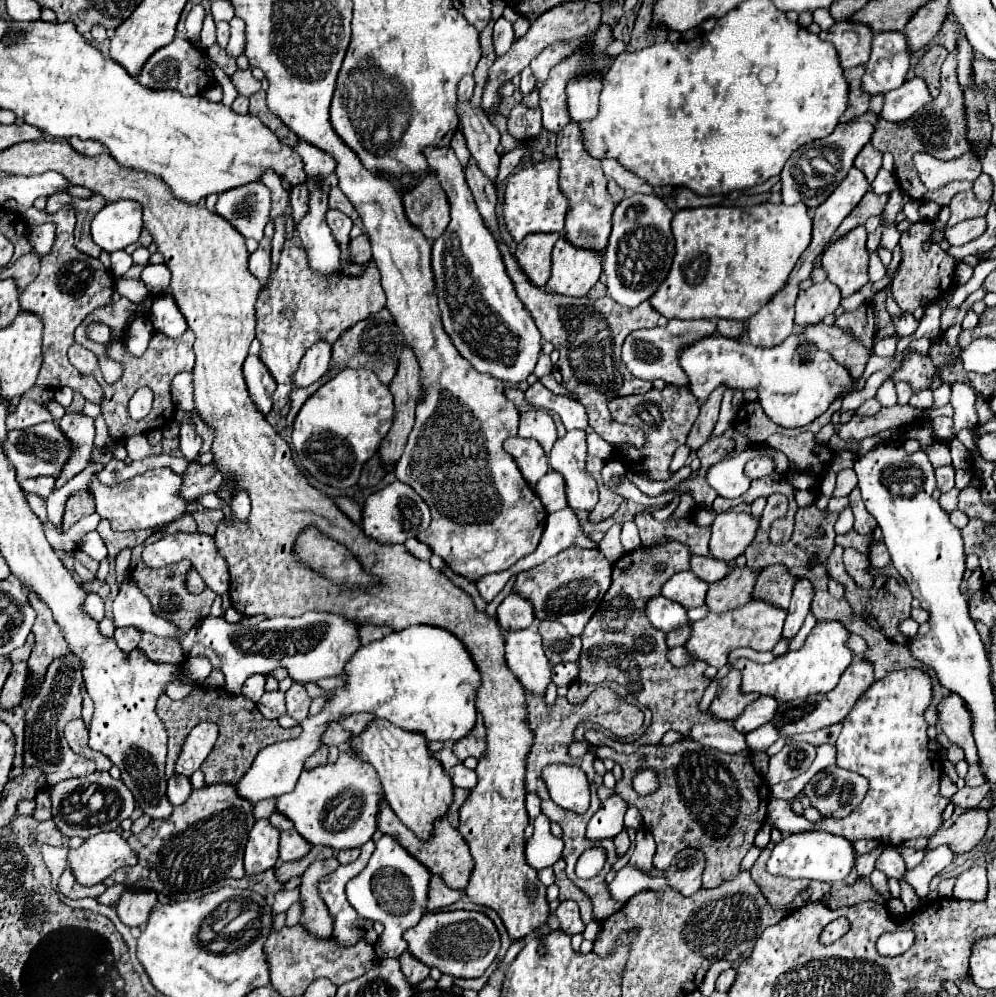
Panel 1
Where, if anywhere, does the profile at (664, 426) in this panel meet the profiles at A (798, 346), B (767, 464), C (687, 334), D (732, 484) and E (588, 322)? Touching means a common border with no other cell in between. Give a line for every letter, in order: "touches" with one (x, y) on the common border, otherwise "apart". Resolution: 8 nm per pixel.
A: touches (693, 395)
B: apart
C: touches (677, 385)
D: apart
E: touches (625, 423)

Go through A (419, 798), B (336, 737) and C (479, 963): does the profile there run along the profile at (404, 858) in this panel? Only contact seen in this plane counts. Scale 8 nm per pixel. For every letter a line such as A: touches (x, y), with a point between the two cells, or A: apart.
A: apart
B: apart
C: touches (409, 928)

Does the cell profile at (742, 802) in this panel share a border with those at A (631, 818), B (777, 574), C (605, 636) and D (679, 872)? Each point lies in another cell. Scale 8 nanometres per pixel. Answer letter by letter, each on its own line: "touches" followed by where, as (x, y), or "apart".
A: touches (639, 811)
B: apart
C: touches (648, 744)
D: touches (694, 848)

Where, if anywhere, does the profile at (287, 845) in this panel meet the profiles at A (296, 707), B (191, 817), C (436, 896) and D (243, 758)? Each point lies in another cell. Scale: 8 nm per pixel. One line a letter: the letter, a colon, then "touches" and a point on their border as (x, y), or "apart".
A: apart
B: apart
C: apart
D: apart

